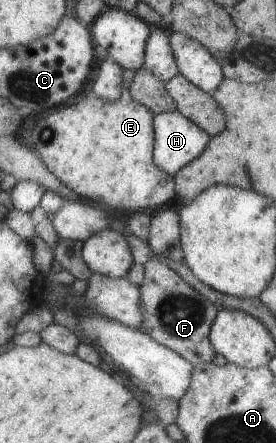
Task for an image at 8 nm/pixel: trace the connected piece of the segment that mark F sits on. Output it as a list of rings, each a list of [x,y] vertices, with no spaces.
[[[150,258],[144,264],[144,281],[140,286],[140,308],[143,314],[141,332],[151,336],[155,342],[177,351],[194,366],[210,363],[216,352],[210,341],[210,328],[218,308],[201,296],[186,280],[165,261]]]

